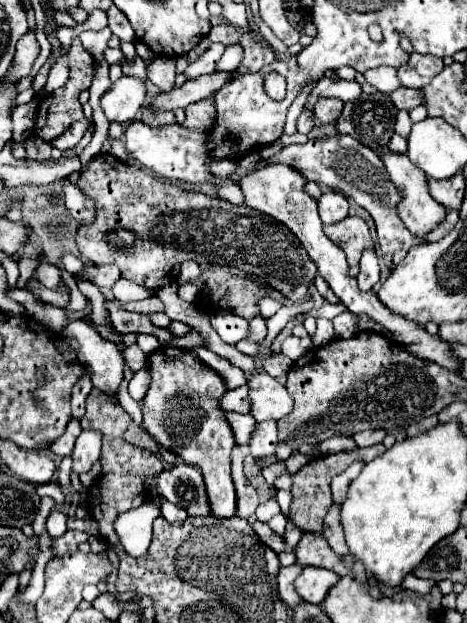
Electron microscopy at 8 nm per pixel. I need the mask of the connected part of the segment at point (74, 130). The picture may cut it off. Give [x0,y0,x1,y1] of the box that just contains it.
[51,103,93,152]

